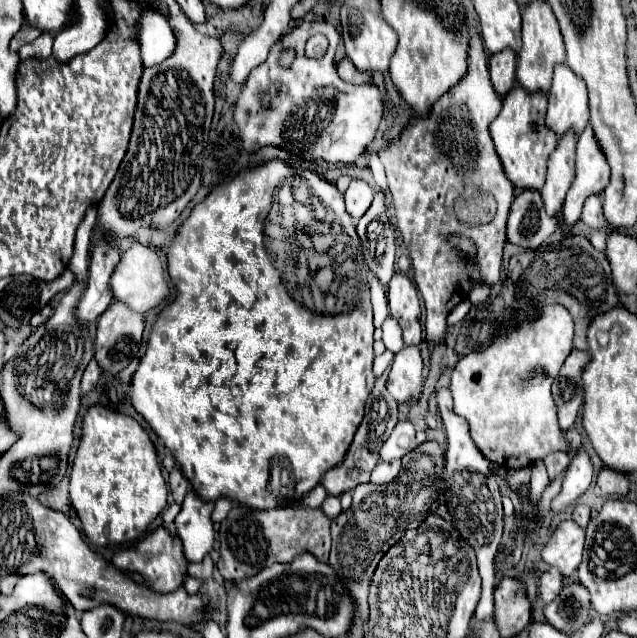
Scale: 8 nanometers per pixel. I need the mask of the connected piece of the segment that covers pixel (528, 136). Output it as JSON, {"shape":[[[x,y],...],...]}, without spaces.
{"shape":[[[514,86],[502,102],[502,112],[496,116],[496,120],[490,122],[494,150],[502,162],[506,178],[510,178],[510,182],[518,190],[540,190],[546,180],[548,158],[558,142],[556,136],[544,124],[546,106],[548,98],[544,94],[528,94],[524,88]]]}

